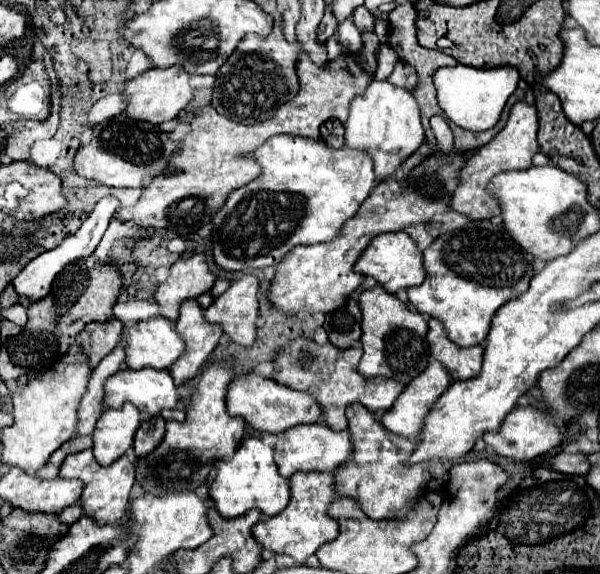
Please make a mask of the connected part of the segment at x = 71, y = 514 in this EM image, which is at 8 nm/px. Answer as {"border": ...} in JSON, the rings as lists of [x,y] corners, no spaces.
{"border":[[[75,503],[75,505],[69,505],[69,507],[65,507],[65,509],[59,513],[59,519],[61,519],[61,523],[73,525],[75,521],[79,521],[79,519],[81,519],[81,515],[83,515],[83,511],[81,511],[81,505],[79,505],[79,503]]]}

